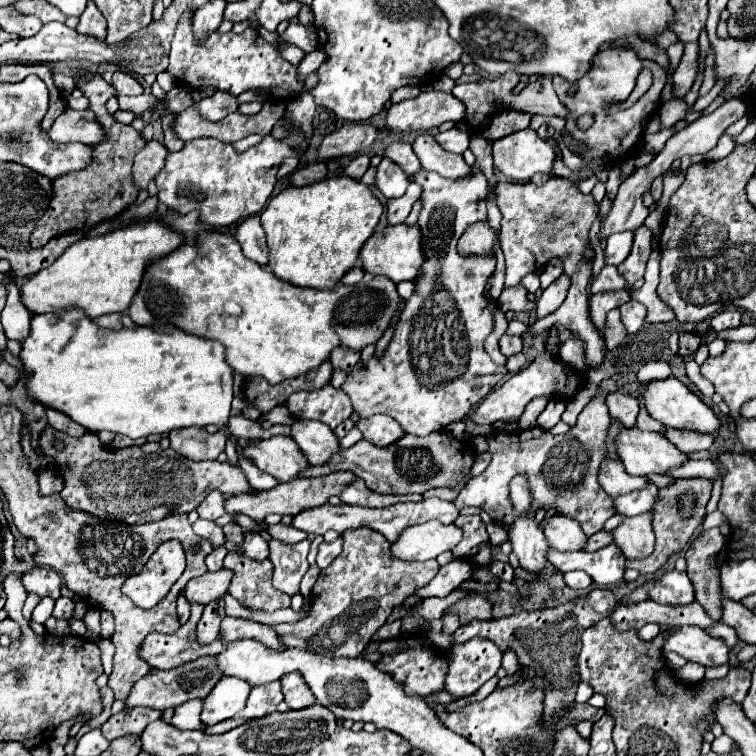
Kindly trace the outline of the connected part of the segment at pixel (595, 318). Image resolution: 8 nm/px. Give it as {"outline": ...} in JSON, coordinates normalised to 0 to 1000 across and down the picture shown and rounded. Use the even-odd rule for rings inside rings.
{"outline":[[[829,384],[821,386],[798,386],[798,389],[787,389],[779,397],[779,421],[784,426],[784,431],[792,437],[795,447],[800,439],[800,418],[806,410],[811,407],[821,407],[824,402],[829,402],[835,397],[835,389]]]}

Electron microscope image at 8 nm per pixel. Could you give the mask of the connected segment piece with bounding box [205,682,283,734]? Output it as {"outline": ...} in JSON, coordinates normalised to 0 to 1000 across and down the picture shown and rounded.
{"outline":[[[356,902],[356,905],[345,905],[345,907],[337,907],[329,918],[329,926],[327,926],[327,934],[321,942],[316,942],[313,947],[292,955],[292,958],[284,958],[279,963],[274,963],[271,968],[274,971],[295,971],[295,968],[303,968],[319,958],[324,958],[327,952],[335,952],[335,950],[345,950],[345,947],[353,947],[356,942],[361,942],[366,937],[366,931],[374,926],[374,915],[372,915],[372,905],[369,902]]]}

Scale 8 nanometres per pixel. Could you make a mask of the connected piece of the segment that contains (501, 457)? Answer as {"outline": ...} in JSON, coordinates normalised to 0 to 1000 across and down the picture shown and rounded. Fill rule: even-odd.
{"outline":[[[790,521],[766,548],[763,553],[763,561],[755,566],[755,571],[750,574],[729,574],[726,569],[716,569],[716,566],[700,566],[700,569],[681,569],[676,574],[671,571],[649,571],[644,574],[647,579],[647,595],[652,601],[652,608],[649,614],[644,616],[644,622],[628,632],[623,632],[607,651],[604,661],[602,661],[602,669],[610,675],[615,669],[628,669],[628,672],[636,672],[642,675],[655,690],[660,693],[679,693],[681,688],[681,672],[676,667],[676,659],[673,659],[673,640],[679,635],[679,630],[684,627],[694,627],[700,632],[700,643],[702,643],[702,656],[705,656],[705,664],[702,664],[702,675],[705,680],[718,672],[718,675],[734,675],[737,680],[742,683],[753,683],[758,688],[763,688],[774,706],[776,709],[784,709],[787,704],[798,701],[800,690],[816,680],[813,669],[811,669],[811,661],[806,653],[798,651],[798,646],[792,643],[790,638],[790,627],[792,627],[792,619],[800,608],[806,608],[806,598],[803,598],[803,577],[806,577],[806,563],[808,563],[808,553],[806,553],[806,545],[803,545],[803,537],[800,537],[800,521]]]}

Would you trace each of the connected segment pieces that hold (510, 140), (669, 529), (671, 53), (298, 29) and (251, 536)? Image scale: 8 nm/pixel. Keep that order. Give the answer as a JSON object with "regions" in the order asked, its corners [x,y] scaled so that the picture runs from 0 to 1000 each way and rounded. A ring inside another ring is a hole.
{"regions":[[[[694,169],[652,188],[652,214],[671,238],[697,241],[710,228],[731,230],[734,198],[708,172]]],[[[903,632],[888,643],[874,646],[869,672],[864,672],[864,698],[866,698],[866,709],[869,709],[866,730],[853,741],[829,741],[827,749],[840,751],[848,759],[864,759],[882,743],[882,738],[888,733],[898,733],[903,728],[903,722],[909,722],[917,714],[919,704],[925,701],[925,696],[930,690],[933,667],[938,664],[938,656],[940,656],[940,643],[943,640],[930,632]]],[[[896,56],[893,58],[889,58],[881,67],[885,75],[888,90],[888,97],[882,99],[882,103],[886,104],[902,77],[905,69],[905,58],[902,56]]],[[[388,29],[380,37],[380,48],[372,48],[374,56],[390,58],[396,61],[401,69],[414,69],[419,63],[419,48],[417,48],[417,37],[414,34],[403,34],[398,29]]],[[[324,704],[324,714],[321,714],[319,725],[321,725],[324,735],[329,735],[335,741],[351,741],[356,735],[353,714],[340,704]]]]}

